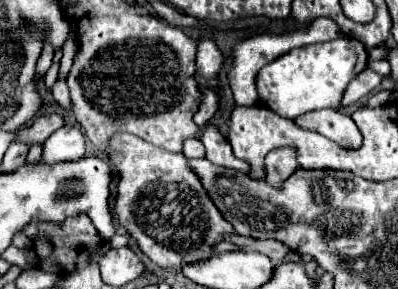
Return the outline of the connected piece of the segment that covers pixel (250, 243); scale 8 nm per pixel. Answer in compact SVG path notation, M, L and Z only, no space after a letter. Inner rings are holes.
M234 234L234 236L226 236L228 242L232 244L238 244L242 248L248 248L248 250L254 250L254 252L260 252L260 254L266 254L270 260L274 260L276 264L282 262L282 259L290 252L290 248L278 240L254 240L254 238L246 238L246 236L240 236L240 234Z

